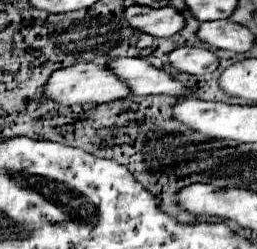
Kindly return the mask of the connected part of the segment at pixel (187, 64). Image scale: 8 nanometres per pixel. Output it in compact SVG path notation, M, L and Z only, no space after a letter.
M180 47L168 53L168 61L174 69L188 75L206 75L218 67L218 57L204 47Z

